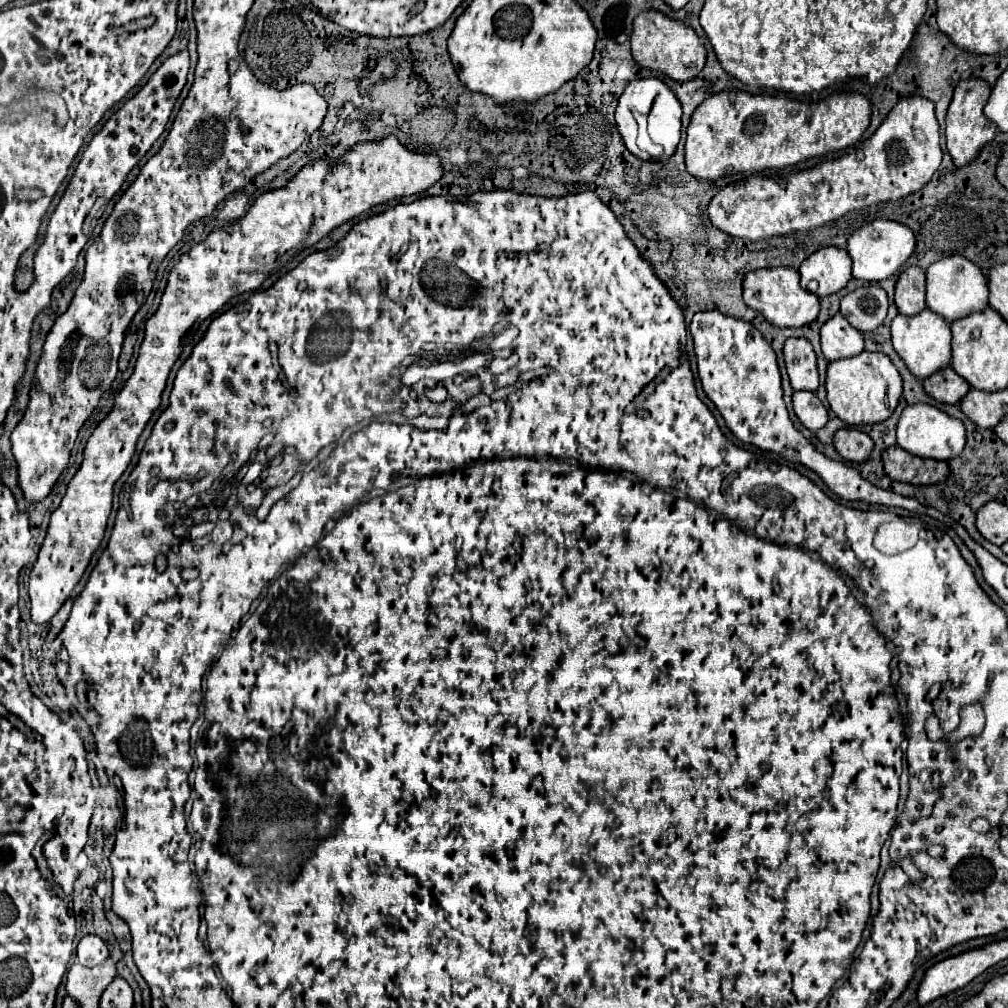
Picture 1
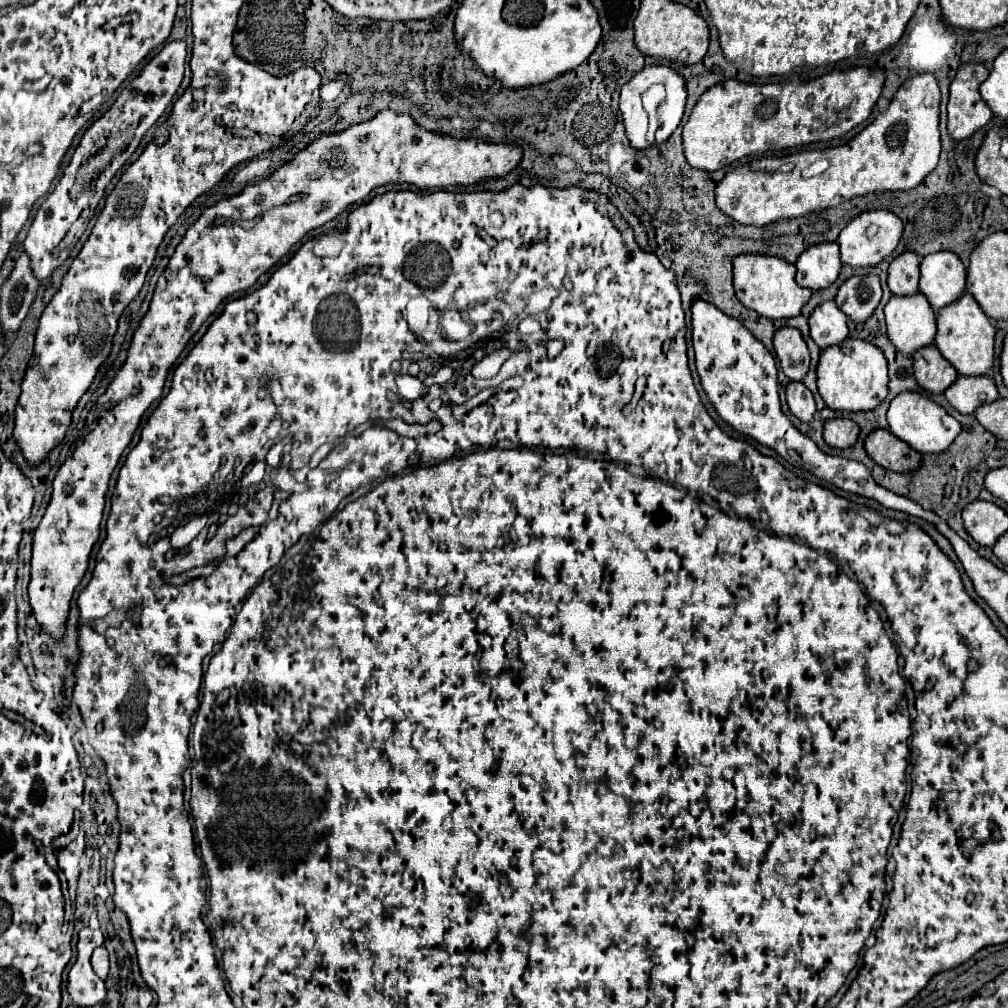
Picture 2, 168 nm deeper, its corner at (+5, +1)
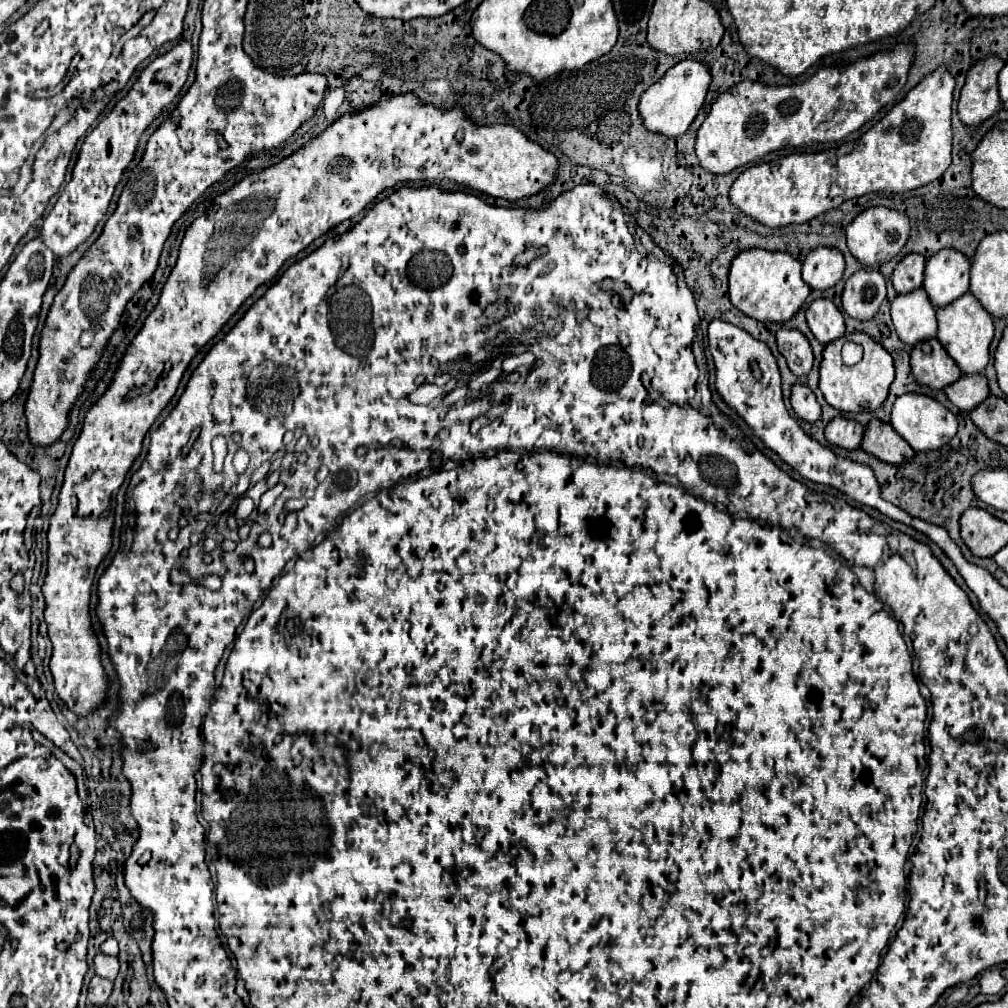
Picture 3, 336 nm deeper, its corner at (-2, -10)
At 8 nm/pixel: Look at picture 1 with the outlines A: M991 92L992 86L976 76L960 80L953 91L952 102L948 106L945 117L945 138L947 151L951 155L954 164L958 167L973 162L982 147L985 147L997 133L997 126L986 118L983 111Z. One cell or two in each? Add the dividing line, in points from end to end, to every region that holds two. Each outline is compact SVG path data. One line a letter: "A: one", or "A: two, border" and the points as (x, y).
A: one

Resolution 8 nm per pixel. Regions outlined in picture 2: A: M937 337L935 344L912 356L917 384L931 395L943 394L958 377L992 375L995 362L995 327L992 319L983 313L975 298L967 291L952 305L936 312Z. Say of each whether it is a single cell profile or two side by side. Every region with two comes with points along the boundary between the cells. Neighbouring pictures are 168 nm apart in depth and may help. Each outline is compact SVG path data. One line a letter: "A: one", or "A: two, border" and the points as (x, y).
A: two, border (934, 344), (946, 360), (958, 376)

